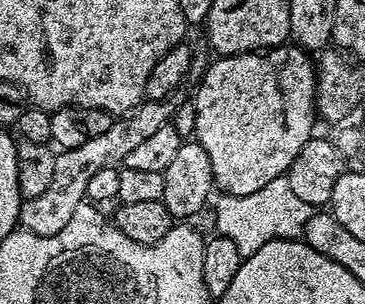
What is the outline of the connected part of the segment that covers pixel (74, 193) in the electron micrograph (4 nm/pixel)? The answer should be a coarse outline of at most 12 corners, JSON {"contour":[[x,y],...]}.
{"contour":[[145,101],[86,145],[61,150],[46,193],[21,202],[19,226],[53,235],[85,202],[90,177],[119,168],[173,122]]}

